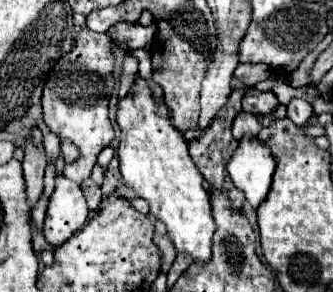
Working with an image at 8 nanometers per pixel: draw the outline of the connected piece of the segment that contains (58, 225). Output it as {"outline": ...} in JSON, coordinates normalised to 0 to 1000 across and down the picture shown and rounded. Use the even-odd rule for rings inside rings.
{"outline":[[[174,599],[168,647],[150,675],[150,702],[132,757],[138,825],[162,846],[180,846],[234,784],[246,784],[258,750],[264,750],[264,716],[240,634],[192,599]]]}

